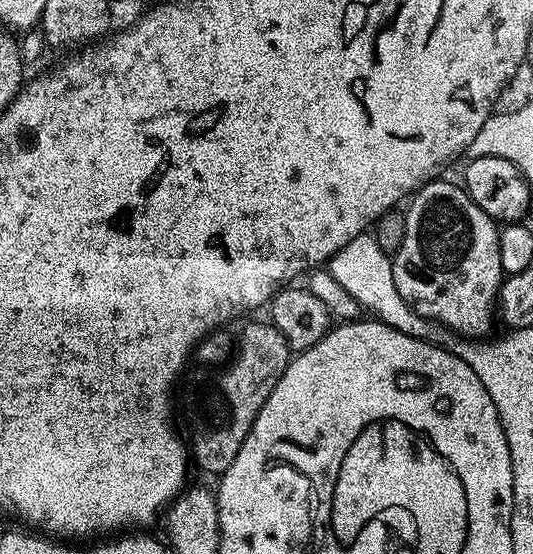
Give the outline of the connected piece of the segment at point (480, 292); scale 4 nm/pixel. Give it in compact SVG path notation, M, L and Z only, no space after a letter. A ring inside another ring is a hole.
M437 178L430 183L425 184L411 197L408 210L405 215L405 237L402 239L401 248L397 250L395 256L391 257L393 266L394 285L398 292L402 294L413 309L420 316L427 320L433 320L444 324L450 331L455 332L461 338L484 338L489 335L488 331L492 328L492 319L495 321L498 316L498 297L500 295L500 286L504 283L506 273L502 270L502 254L498 254L498 238L500 237L500 228L495 220L492 220L478 205L471 200L465 189L459 183L451 184L445 178Z

